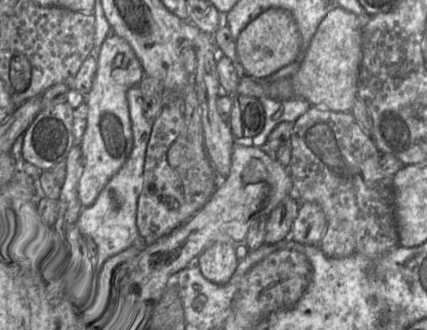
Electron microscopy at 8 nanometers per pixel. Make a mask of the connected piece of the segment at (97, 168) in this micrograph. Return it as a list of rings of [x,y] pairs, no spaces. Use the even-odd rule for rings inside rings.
[[[109,35],[97,57],[92,88],[85,97],[88,105],[87,126],[80,145],[83,172],[78,186],[82,208],[91,207],[109,180],[127,161],[133,148],[133,133],[127,100],[128,90],[139,85],[144,76],[142,65],[129,43],[118,35]]]

